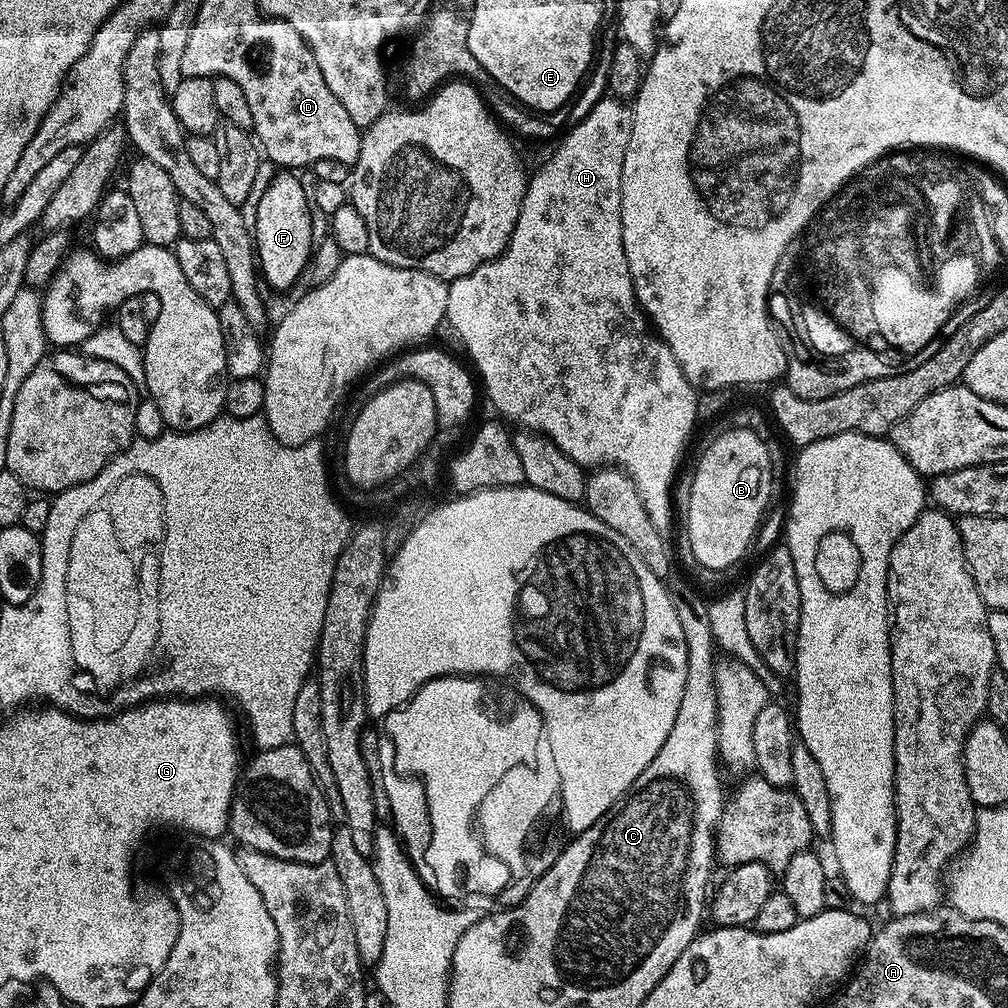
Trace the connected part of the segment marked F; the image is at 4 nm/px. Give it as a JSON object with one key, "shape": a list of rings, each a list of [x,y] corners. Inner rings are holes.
{"shape":[[[284,170],[268,184],[268,189],[256,204],[256,224],[254,220],[254,243],[258,272],[272,288],[288,288],[299,281],[302,270],[312,253],[312,214],[310,192],[304,189],[299,175]]]}

